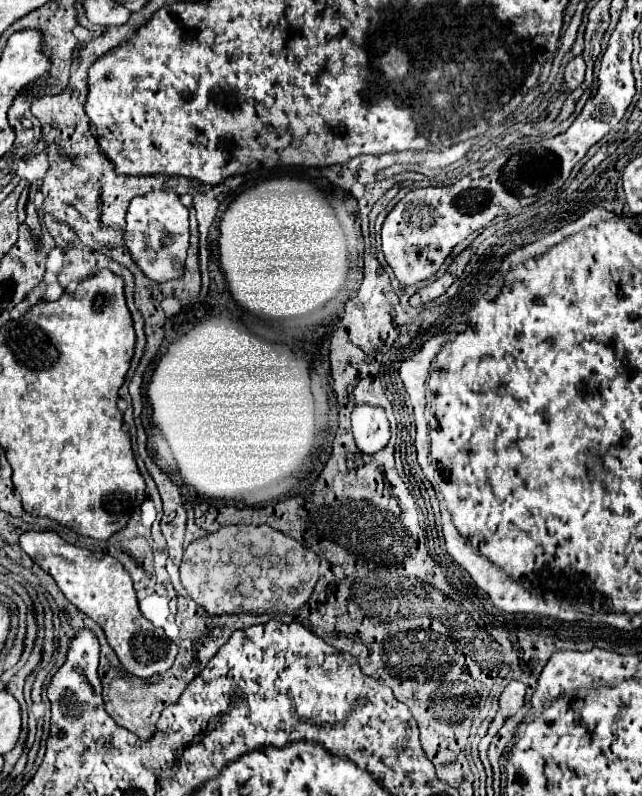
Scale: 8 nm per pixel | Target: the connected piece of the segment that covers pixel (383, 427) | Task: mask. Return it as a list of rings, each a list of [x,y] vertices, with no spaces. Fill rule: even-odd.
[[[358,405],[352,411],[352,431],[358,451],[370,457],[382,451],[390,441],[390,425],[380,407]]]

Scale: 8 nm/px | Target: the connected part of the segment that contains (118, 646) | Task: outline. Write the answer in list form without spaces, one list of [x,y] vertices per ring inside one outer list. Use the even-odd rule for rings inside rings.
[[[52,531],[22,533],[20,545],[34,559],[36,565],[40,565],[46,573],[54,577],[60,591],[70,603],[104,629],[110,647],[114,649],[128,673],[140,679],[150,679],[154,675],[166,673],[174,665],[178,655],[176,643],[168,641],[162,629],[156,629],[150,621],[142,617],[142,613],[138,611],[138,599],[132,587],[132,577],[118,559],[110,555],[106,555],[104,561],[90,557],[90,551],[66,543]],[[140,617],[142,625],[136,623]]]

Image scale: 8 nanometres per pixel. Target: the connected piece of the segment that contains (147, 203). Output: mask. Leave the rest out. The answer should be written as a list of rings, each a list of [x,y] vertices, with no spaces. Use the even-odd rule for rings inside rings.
[[[150,191],[146,195],[134,197],[126,215],[124,241],[146,277],[158,283],[178,279],[184,273],[188,239],[188,209],[174,191]]]

